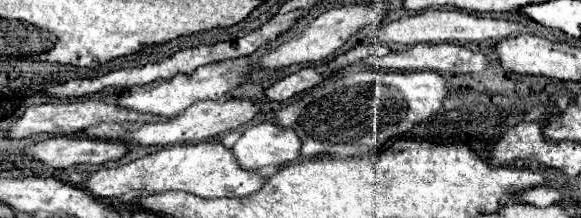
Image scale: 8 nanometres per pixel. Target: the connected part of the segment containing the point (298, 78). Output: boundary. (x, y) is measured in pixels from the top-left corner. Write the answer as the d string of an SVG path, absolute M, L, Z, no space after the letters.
M303 68L295 74L289 74L285 76L283 80L275 82L273 86L269 86L265 90L265 100L277 100L277 102L283 102L307 88L313 88L315 84L319 84L327 74L319 74L317 68Z

